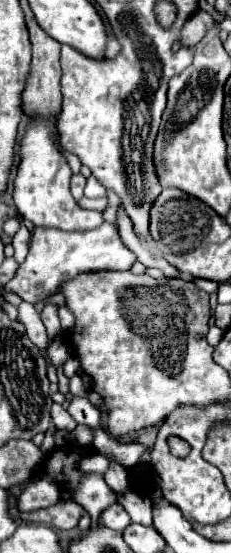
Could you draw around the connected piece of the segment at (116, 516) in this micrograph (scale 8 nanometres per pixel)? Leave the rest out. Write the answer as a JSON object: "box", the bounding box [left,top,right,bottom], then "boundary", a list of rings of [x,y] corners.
{"box":[100,505,130,531],"boundary":[[[114,505],[114,507],[108,507],[100,515],[100,523],[104,527],[114,529],[114,531],[124,531],[128,527],[128,523],[130,523],[130,517],[126,517],[126,511],[120,505]]]}

